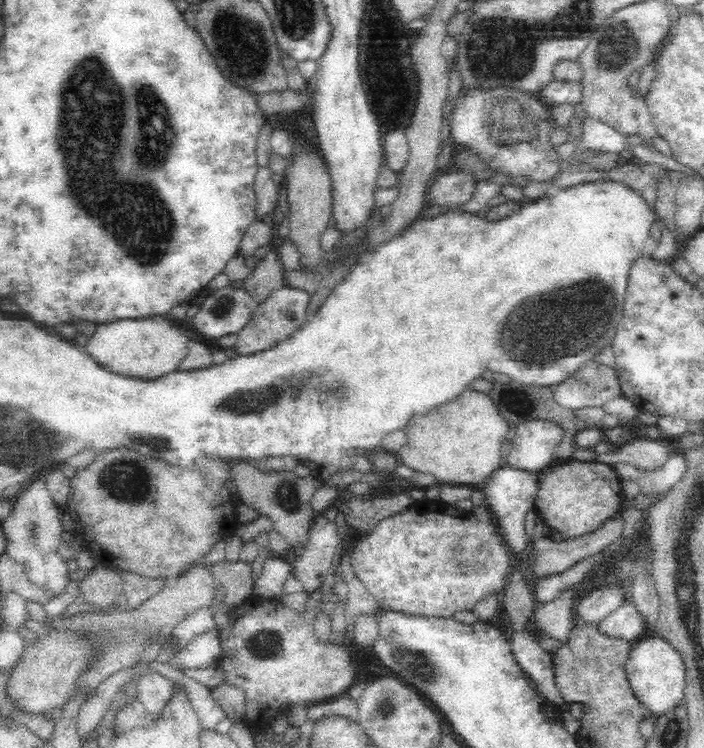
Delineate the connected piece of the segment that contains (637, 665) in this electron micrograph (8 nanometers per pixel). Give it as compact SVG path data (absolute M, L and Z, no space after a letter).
M648 633L645 637L641 637L638 644L629 652L625 669L634 694L649 708L653 719L668 707L673 707L683 696L685 675L683 660L674 646L660 635Z

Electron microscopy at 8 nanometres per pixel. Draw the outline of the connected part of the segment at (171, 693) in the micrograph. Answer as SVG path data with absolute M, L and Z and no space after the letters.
M148 673L140 680L139 701L146 714L152 720L158 720L166 708L166 704L182 694L176 681L166 678L160 673Z

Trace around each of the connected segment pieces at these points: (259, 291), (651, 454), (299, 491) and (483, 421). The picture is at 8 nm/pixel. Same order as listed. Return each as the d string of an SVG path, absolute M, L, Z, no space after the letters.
M264 262L266 266L256 265L251 274L243 281L242 288L256 301L263 301L271 290L285 285L285 270L278 262Z
M640 437L621 444L613 453L598 455L597 460L608 462L613 466L615 462L628 461L638 463L639 466L654 468L664 462L672 451L674 448L663 438L656 440Z
M240 457L229 460L228 479L234 481L238 493L249 506L258 508L264 516L274 520L275 531L290 544L297 552L303 549L307 538L308 528L314 512L310 508L310 500L316 489L320 489L324 481L318 476L298 476L294 470L263 470L255 466L250 457Z
M466 388L451 401L430 407L423 413L411 414L403 428L408 439L396 453L406 467L418 472L432 473L442 483L479 487L492 472L504 464L500 455L502 443L511 437L510 425L489 394Z

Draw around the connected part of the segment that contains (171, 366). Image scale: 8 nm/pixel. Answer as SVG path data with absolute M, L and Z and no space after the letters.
M120 320L108 322L94 328L94 333L86 340L82 350L99 368L138 382L160 382L162 378L177 371L178 365L187 353L188 332L164 320Z

